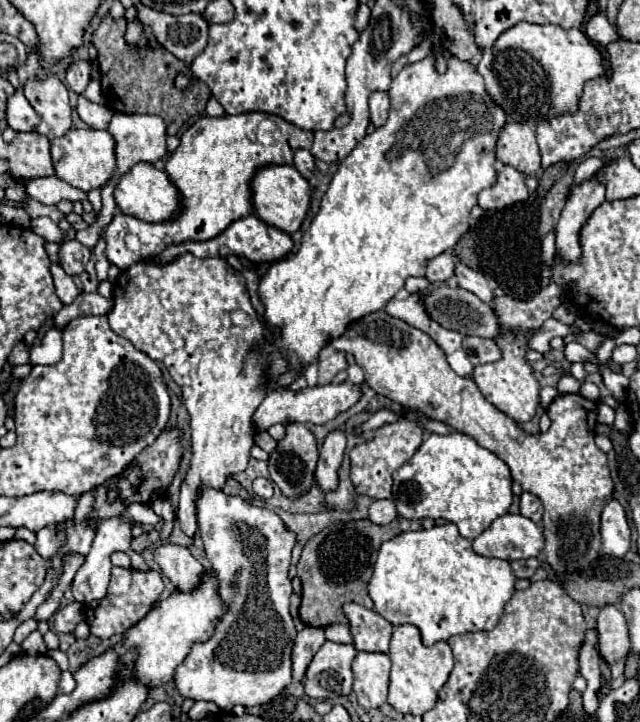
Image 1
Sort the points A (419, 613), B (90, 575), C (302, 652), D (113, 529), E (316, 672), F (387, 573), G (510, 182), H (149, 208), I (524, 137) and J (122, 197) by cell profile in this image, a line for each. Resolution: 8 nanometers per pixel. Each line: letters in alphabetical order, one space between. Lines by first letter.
A F
B D
C
E
G
H J
I

